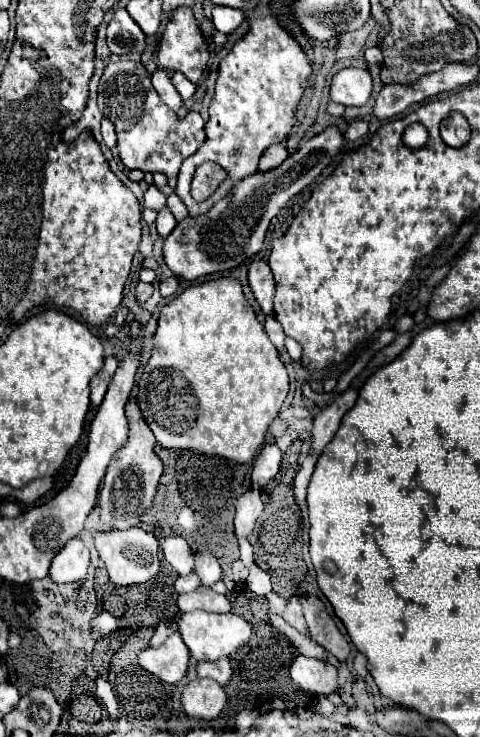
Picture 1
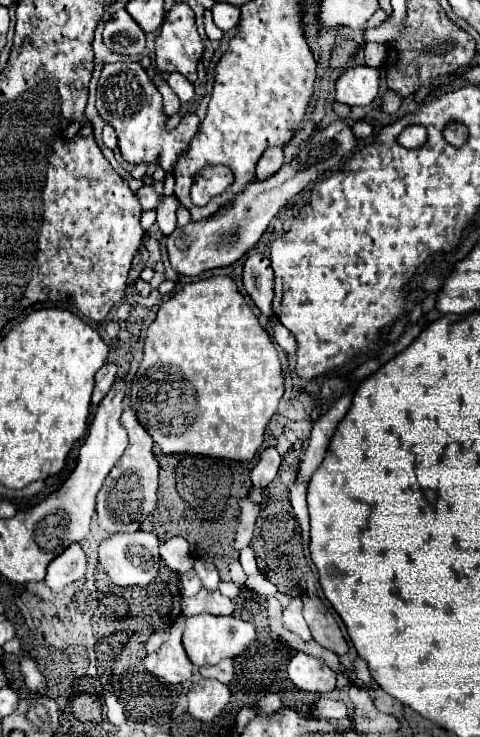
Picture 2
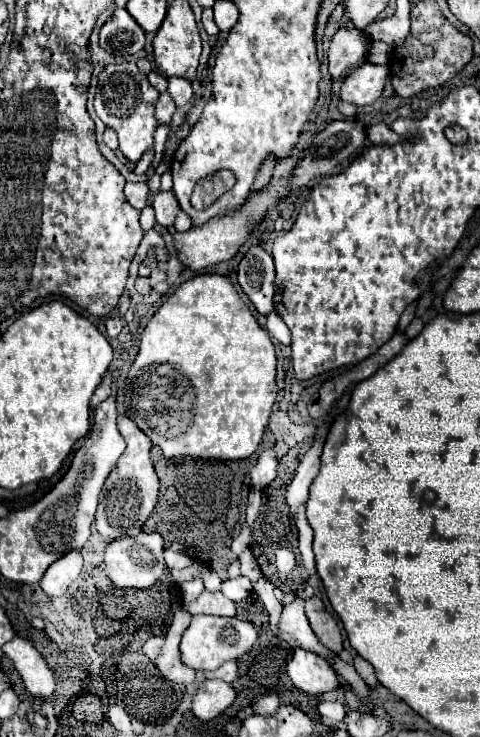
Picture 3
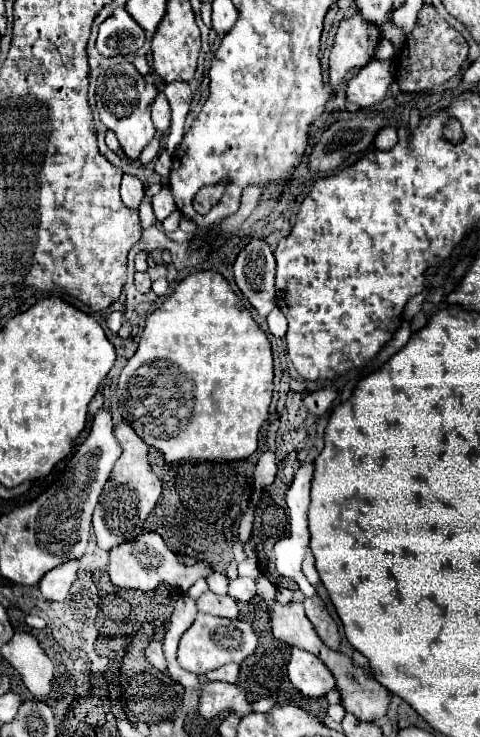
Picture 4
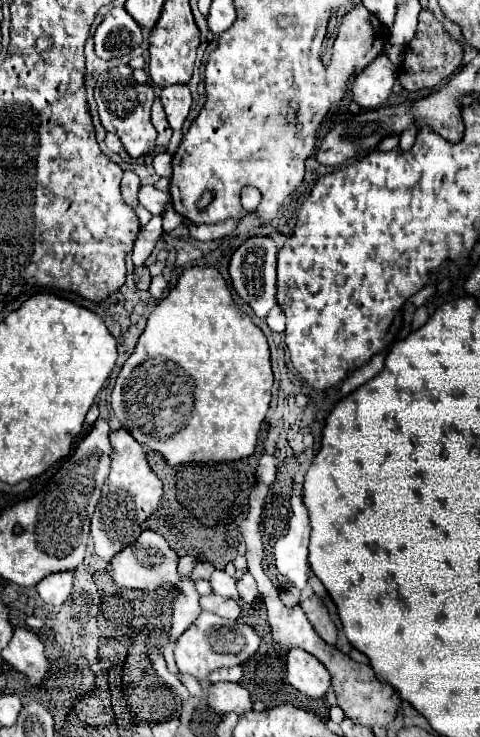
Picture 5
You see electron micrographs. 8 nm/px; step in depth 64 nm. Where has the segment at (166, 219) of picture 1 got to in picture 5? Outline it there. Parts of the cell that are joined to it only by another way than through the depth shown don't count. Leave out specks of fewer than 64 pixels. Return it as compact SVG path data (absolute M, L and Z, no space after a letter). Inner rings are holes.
M146 184L138 192L138 204L144 206L148 212L152 212L156 216L156 214L162 214L164 208L170 206L170 194L160 192L156 186Z

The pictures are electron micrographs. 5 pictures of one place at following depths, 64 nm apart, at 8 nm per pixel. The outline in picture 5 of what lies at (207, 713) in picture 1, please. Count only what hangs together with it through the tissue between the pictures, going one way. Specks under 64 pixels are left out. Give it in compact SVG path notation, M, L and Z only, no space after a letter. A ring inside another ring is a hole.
M218 682L212 684L208 692L208 706L218 714L246 714L252 710L252 700L250 692L244 686L232 682Z

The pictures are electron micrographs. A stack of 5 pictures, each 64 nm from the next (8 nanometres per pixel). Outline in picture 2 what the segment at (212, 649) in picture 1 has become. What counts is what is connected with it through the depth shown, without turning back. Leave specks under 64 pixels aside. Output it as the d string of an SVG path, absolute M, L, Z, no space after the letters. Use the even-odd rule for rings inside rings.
M198 614L186 618L186 630L182 636L184 650L194 666L214 666L224 658L236 658L256 640L256 628L250 622L238 620L234 616L212 616Z

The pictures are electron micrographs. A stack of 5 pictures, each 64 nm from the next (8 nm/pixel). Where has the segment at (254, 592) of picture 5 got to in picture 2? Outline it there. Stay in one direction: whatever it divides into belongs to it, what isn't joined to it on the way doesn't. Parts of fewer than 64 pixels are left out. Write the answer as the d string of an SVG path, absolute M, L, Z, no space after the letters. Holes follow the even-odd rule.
M221 581L218 590L220 593L230 599L234 599L244 590L244 584L238 584L238 582L223 582Z

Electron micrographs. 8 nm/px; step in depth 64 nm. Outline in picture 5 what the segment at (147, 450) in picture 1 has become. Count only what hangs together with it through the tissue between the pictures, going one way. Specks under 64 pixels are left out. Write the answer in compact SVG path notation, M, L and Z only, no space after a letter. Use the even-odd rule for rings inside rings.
M124 428L112 432L110 444L112 444L110 474L106 478L106 484L102 486L102 496L92 516L94 550L106 562L112 562L112 558L120 550L124 550L124 546L132 544L140 536L142 522L158 508L158 502L162 498L162 482L150 470L144 448L130 436L130 432Z

